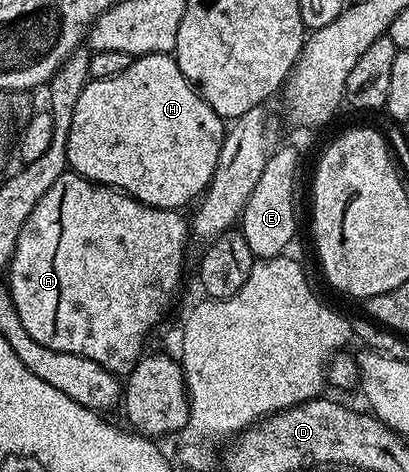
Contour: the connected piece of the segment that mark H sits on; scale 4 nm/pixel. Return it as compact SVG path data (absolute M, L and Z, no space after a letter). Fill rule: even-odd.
M141 55L133 58L122 73L114 77L102 77L101 79L89 78L82 93L79 94L78 103L74 108L74 117L70 126L68 145L68 166L77 175L86 177L92 183L101 183L107 187L115 187L118 191L125 191L130 197L137 199L139 203L145 203L151 207L170 207L184 209L188 202L199 200L208 187L208 182L214 177L214 169L218 165L218 153L222 153L224 136L226 134L225 120L220 118L214 109L200 96L199 90L192 86L192 82L178 69L175 58L167 55Z

